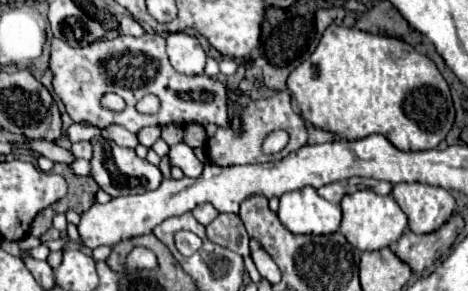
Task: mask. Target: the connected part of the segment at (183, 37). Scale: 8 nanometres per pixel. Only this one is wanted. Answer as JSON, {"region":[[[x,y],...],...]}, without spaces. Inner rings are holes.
{"region":[[[168,34],[166,54],[172,68],[180,74],[204,74],[206,54],[198,38],[190,34]]]}

